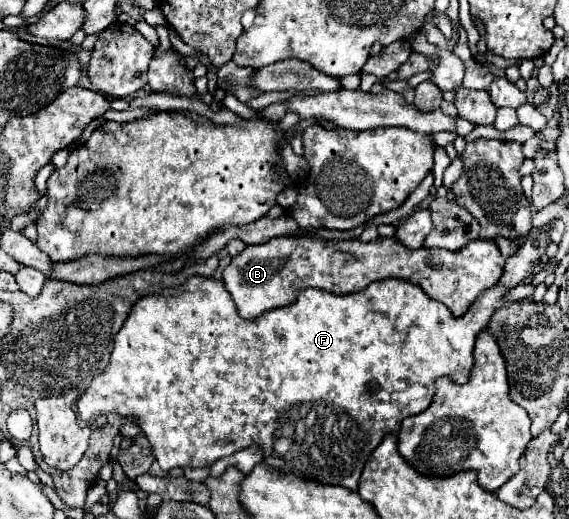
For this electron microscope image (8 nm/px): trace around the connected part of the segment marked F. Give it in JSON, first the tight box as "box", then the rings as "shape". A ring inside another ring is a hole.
{"box":[77,234,549,490],"shape":[[[545,234],[537,240],[527,240],[523,244],[523,248],[519,246],[517,254],[507,258],[505,274],[503,274],[499,286],[483,292],[471,304],[469,312],[463,318],[455,318],[445,304],[429,298],[417,284],[391,278],[391,280],[381,280],[381,282],[369,284],[365,290],[355,292],[355,294],[345,294],[345,296],[335,296],[331,292],[323,292],[317,288],[307,288],[307,290],[299,292],[299,296],[293,304],[265,312],[263,316],[259,316],[255,320],[245,320],[239,316],[235,302],[229,296],[229,292],[225,290],[223,282],[205,278],[205,276],[191,276],[185,284],[181,284],[177,288],[165,288],[159,294],[145,296],[139,302],[135,302],[135,306],[129,312],[127,322],[115,334],[115,346],[111,352],[109,366],[105,368],[105,372],[101,376],[97,376],[91,382],[91,386],[85,390],[85,394],[77,402],[79,416],[85,424],[93,422],[95,414],[107,414],[107,412],[117,412],[121,416],[135,416],[139,420],[139,428],[145,430],[145,436],[153,446],[153,454],[155,454],[161,470],[165,470],[165,472],[169,472],[171,468],[205,468],[205,466],[215,464],[219,458],[233,454],[239,448],[257,444],[257,446],[261,446],[261,450],[265,454],[265,464],[273,466],[273,470],[277,470],[277,472],[293,474],[297,478],[319,482],[319,484],[333,484],[333,486],[357,490],[363,466],[365,466],[369,454],[379,446],[383,436],[397,433],[404,417],[419,414],[431,404],[431,398],[435,394],[435,384],[433,384],[435,378],[447,376],[449,380],[453,380],[457,384],[467,382],[471,366],[473,366],[473,346],[475,346],[477,334],[487,326],[493,312],[503,306],[501,298],[513,286],[517,286],[523,278],[529,278],[529,274],[533,272],[533,262],[537,262],[545,254],[547,242],[549,242],[549,234]]]}

